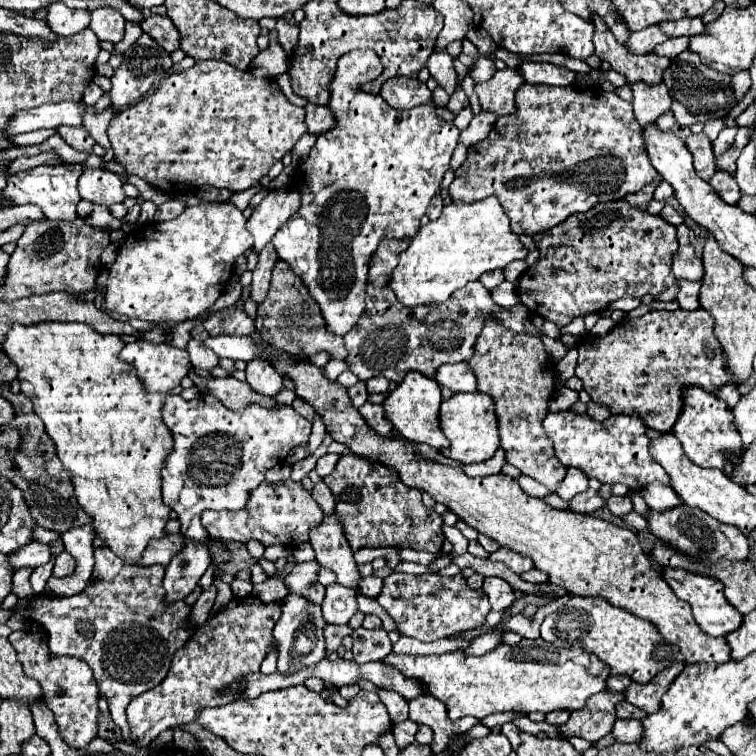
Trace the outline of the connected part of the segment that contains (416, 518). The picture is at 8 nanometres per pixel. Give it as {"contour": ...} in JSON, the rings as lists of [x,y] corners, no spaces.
{"contour":[[[345,453],[333,473],[323,477],[323,481],[335,497],[335,515],[353,551],[359,547],[411,547],[415,551],[441,553],[445,541],[441,515],[425,507],[421,503],[421,491],[407,487],[395,469]]]}

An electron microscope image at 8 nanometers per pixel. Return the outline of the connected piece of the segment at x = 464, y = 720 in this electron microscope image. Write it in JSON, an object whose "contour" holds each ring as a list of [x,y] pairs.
{"contour":[[[423,695],[409,701],[409,719],[415,723],[429,725],[433,729],[435,739],[431,743],[431,749],[435,755],[447,747],[449,735],[467,733],[471,727],[479,723],[477,717],[461,717],[457,721],[451,721],[445,705],[441,705],[441,701],[431,695]]]}

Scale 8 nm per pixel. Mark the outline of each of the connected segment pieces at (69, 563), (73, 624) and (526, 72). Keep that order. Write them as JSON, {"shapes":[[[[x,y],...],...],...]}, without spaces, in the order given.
{"shapes":[[[[63,551],[57,559],[55,559],[55,567],[53,567],[53,577],[67,577],[67,575],[71,575],[73,571],[75,571],[75,567],[77,567],[77,563],[75,563],[75,559],[67,553],[67,551]]],[[[101,547],[95,549],[95,565],[93,575],[87,583],[87,587],[71,597],[49,597],[49,595],[33,595],[27,599],[21,599],[17,605],[17,613],[23,617],[37,619],[49,633],[49,649],[53,655],[69,655],[69,657],[81,657],[93,671],[95,681],[99,685],[99,697],[107,697],[111,717],[115,725],[123,731],[123,739],[129,743],[129,737],[125,737],[125,707],[131,699],[141,695],[143,691],[149,691],[157,687],[169,671],[171,657],[177,649],[185,645],[185,641],[193,635],[189,629],[189,605],[183,601],[177,601],[173,605],[163,603],[163,573],[165,567],[161,565],[129,565],[123,563],[119,557],[113,557],[109,549]]],[[[523,63],[521,65],[521,77],[535,85],[535,83],[547,83],[547,85],[571,85],[575,81],[575,73],[563,67],[555,67],[551,63]]]]}

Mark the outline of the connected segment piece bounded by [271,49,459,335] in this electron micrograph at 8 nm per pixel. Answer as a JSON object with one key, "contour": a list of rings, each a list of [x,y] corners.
{"contour":[[[349,51],[345,53],[343,57],[339,57],[337,61],[337,71],[335,71],[335,77],[329,85],[329,111],[333,113],[335,117],[335,127],[317,135],[317,143],[313,145],[307,161],[297,169],[297,189],[301,193],[301,209],[295,217],[291,217],[285,225],[281,225],[281,229],[277,231],[277,235],[271,239],[271,243],[275,245],[275,251],[277,255],[289,263],[289,267],[293,269],[293,273],[297,277],[301,277],[311,293],[311,297],[319,303],[321,307],[321,313],[325,317],[325,323],[327,323],[327,329],[337,333],[337,335],[345,335],[355,323],[357,319],[361,317],[363,309],[365,309],[365,287],[367,287],[367,275],[369,275],[369,261],[371,261],[371,255],[375,253],[375,249],[379,247],[381,239],[383,237],[389,237],[389,239],[411,239],[417,231],[419,231],[419,221],[421,217],[425,215],[425,209],[431,201],[431,197],[437,193],[439,189],[439,183],[445,175],[445,171],[449,169],[449,161],[451,161],[451,155],[457,147],[457,139],[459,139],[459,129],[451,123],[451,121],[443,121],[435,115],[435,105],[419,105],[419,107],[413,107],[413,109],[393,109],[391,105],[387,105],[387,101],[383,101],[381,95],[371,95],[371,93],[365,93],[361,89],[363,83],[369,83],[373,81],[379,73],[381,73],[381,61],[379,57],[373,53],[373,51]]]}

